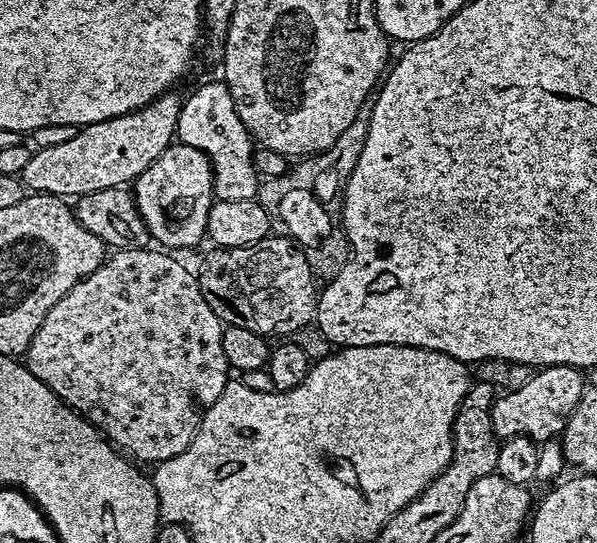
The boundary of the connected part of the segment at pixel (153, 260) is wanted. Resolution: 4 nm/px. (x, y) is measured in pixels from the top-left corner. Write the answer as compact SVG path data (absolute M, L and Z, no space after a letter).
M134 251L132 253L133 261L130 262L129 268L122 270L121 281L114 288L103 289L98 296L91 297L86 304L81 304L74 312L67 313L65 321L54 332L46 331L35 337L27 353L27 367L29 372L35 374L35 378L42 380L67 407L73 408L90 424L95 425L98 432L122 453L128 454L134 461L160 462L167 458L175 458L175 454L183 454L183 450L187 450L187 446L191 446L203 414L207 414L207 410L215 402L215 398L219 398L219 394L223 394L226 384L230 383L231 369L223 354L223 338L221 337L223 321L217 317L216 310L212 308L214 305L211 303L210 297L203 291L198 277L194 273L192 276L179 261L171 257L168 251L153 251Z

